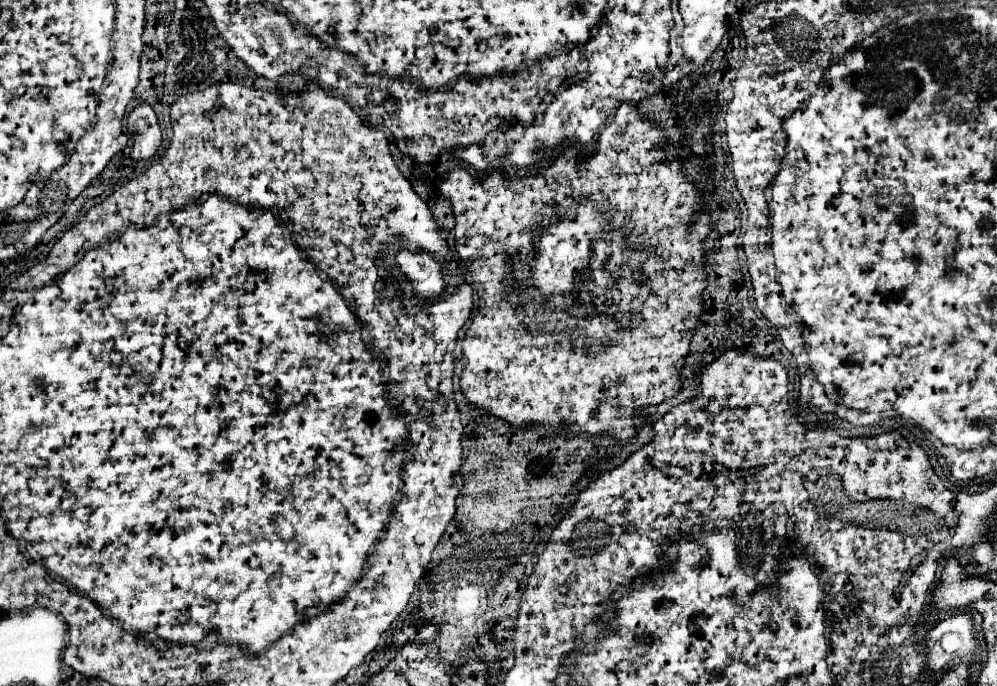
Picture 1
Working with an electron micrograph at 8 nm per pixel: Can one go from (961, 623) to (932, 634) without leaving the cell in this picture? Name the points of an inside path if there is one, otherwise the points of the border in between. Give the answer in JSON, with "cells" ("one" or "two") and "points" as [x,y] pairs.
{"cells":"one","points":[[946,627]]}

